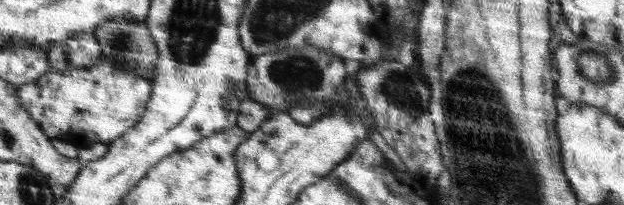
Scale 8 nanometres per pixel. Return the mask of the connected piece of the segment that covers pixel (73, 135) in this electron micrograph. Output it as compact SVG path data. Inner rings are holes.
M104 55L93 67L80 67L71 71L47 70L35 82L16 88L23 107L38 121L41 131L50 139L71 143L78 149L89 147L95 142L110 144L120 139L141 119L152 92L152 82L135 74L124 65L113 65Z

